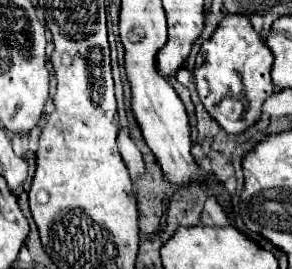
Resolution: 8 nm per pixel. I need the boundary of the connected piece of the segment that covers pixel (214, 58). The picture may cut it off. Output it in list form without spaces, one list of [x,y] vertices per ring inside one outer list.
[[[227,16],[215,34],[201,46],[195,64],[197,94],[209,116],[227,134],[241,134],[261,118],[263,102],[275,92],[271,68],[271,50],[245,16]]]

